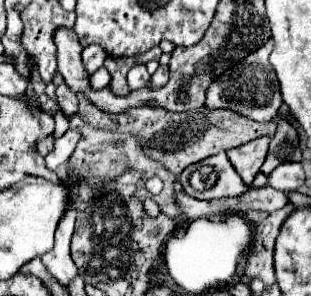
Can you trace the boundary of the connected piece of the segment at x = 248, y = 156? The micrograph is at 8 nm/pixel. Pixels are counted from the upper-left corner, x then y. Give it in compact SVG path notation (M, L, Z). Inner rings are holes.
M261 137L261 139L255 139L251 143L245 143L241 147L235 147L235 149L229 149L227 157L229 161L233 163L235 171L239 173L239 177L251 185L255 175L259 173L265 157L267 157L267 147L269 147L269 139L267 137Z

